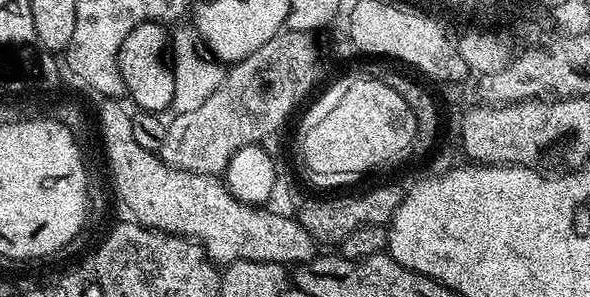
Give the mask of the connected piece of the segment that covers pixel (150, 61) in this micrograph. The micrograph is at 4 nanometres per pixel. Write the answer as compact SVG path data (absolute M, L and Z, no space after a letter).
M155 21L138 24L128 34L126 41L122 41L118 49L116 64L122 73L127 98L132 98L139 110L164 113L164 110L167 112L171 108L174 97L174 73L168 56L169 51L169 28Z

